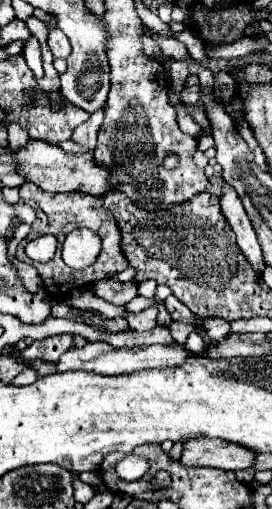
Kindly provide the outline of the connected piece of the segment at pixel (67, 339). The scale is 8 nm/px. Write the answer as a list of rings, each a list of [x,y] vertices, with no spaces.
[[[54,335],[42,341],[34,341],[30,347],[22,351],[24,359],[40,359],[40,361],[58,361],[64,349],[72,345],[72,335]]]

